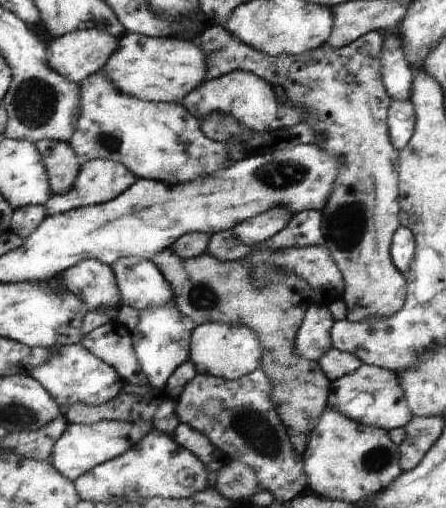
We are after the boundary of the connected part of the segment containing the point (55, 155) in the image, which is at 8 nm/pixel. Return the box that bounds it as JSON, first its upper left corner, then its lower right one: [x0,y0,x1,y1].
[39,140,82,194]

